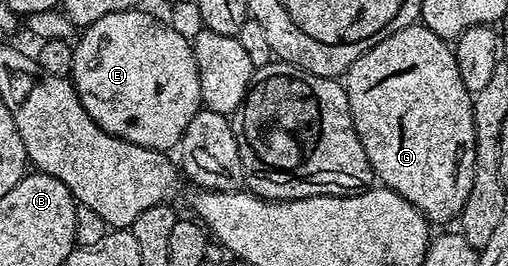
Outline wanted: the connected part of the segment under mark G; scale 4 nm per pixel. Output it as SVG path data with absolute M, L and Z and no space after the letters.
M413 24L386 36L374 48L370 48L358 60L354 60L352 67L342 78L344 91L350 100L350 112L354 120L354 128L358 132L358 140L362 140L362 148L366 148L366 160L370 160L370 168L378 179L381 187L392 190L398 196L405 198L414 208L428 219L429 223L448 222L457 217L466 204L466 196L470 196L470 184L474 184L474 116L472 115L473 94L468 91L466 84L462 84L462 76L458 76L458 64L453 47L445 39L439 38L430 28L423 24Z

